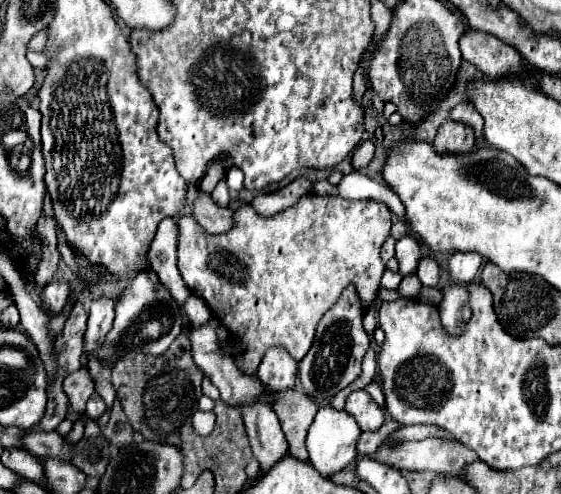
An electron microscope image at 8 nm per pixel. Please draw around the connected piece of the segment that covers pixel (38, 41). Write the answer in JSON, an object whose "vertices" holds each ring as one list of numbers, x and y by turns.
{"vertices":[[47,30,37,32,37,34,31,38,29,48,31,48,31,50,43,50,43,52,45,52,45,50,49,48,49,36,47,36]]}

